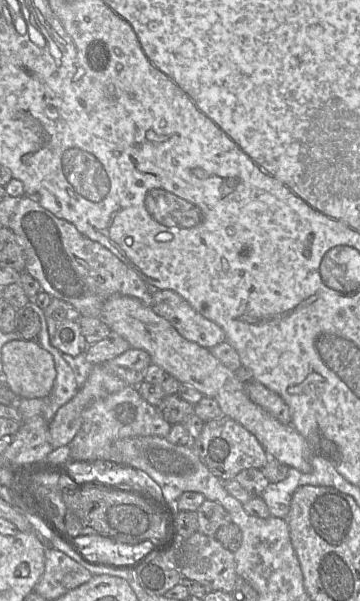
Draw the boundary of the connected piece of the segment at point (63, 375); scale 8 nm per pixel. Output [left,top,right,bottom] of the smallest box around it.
[29,301,79,423]

